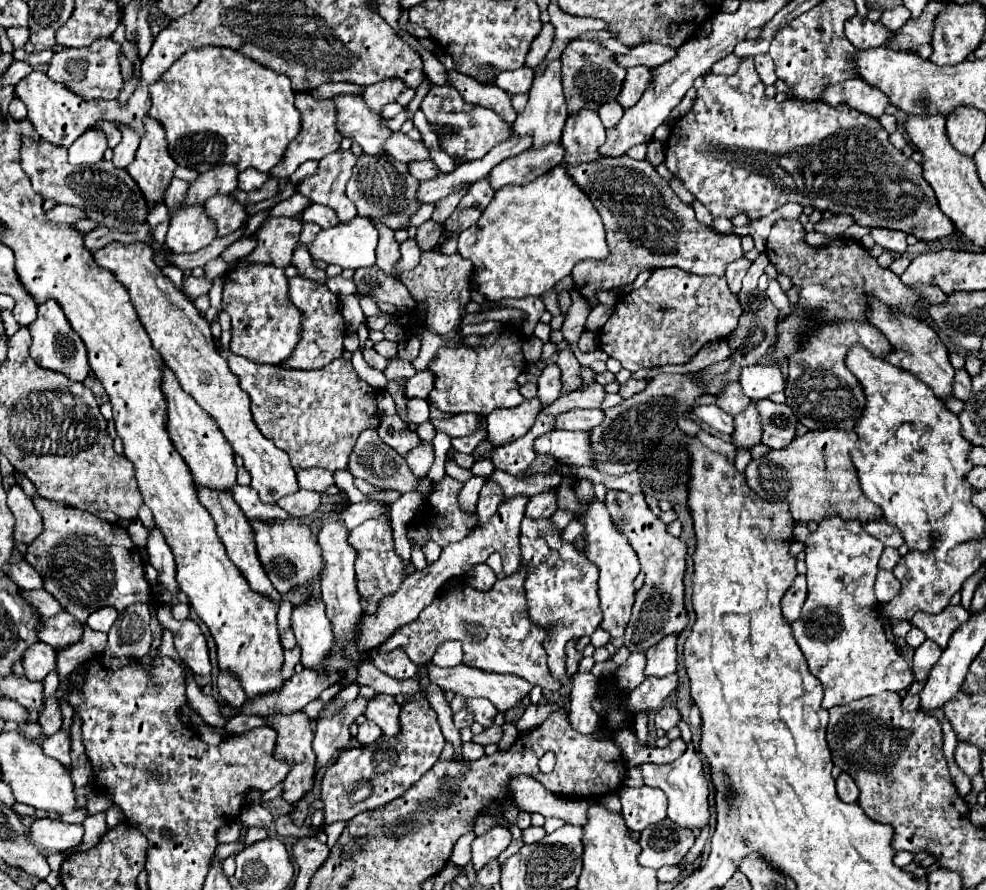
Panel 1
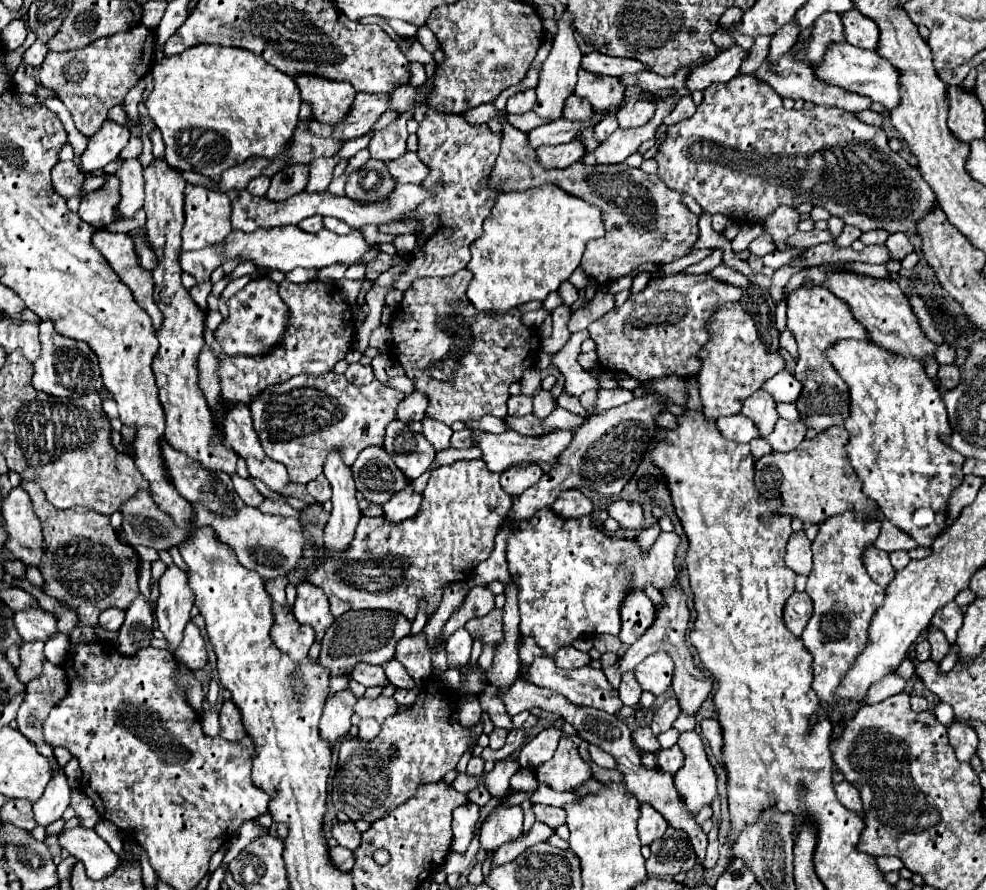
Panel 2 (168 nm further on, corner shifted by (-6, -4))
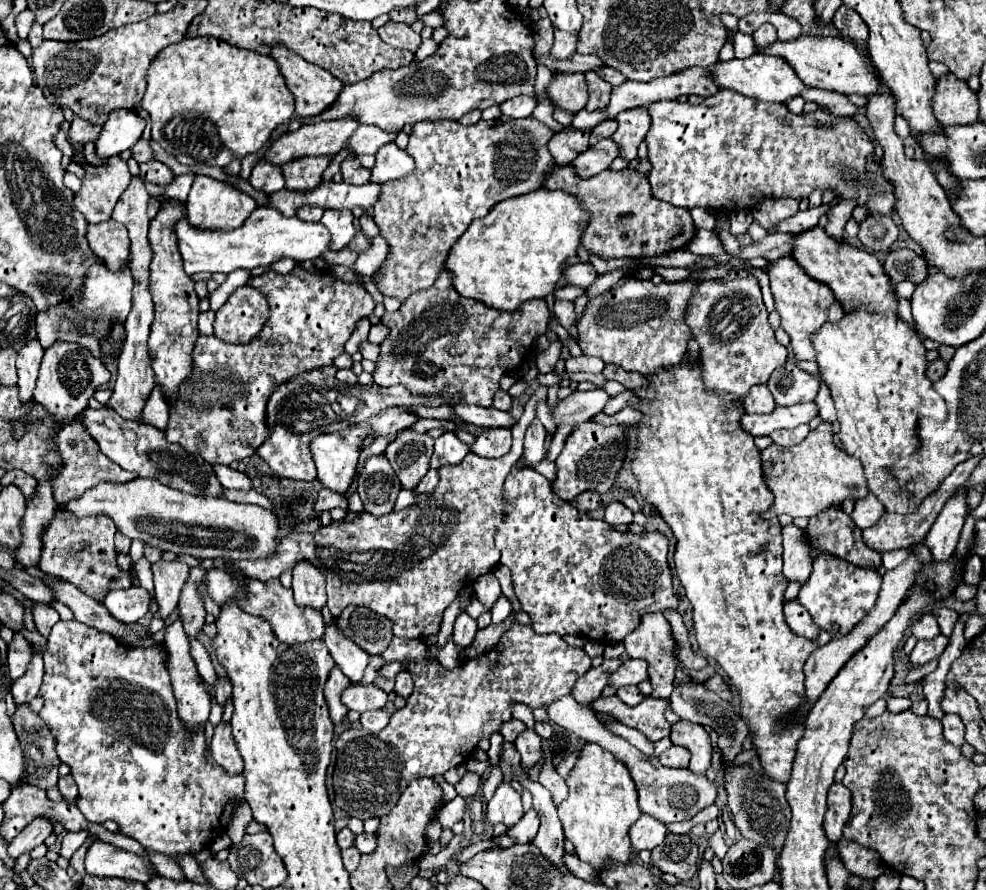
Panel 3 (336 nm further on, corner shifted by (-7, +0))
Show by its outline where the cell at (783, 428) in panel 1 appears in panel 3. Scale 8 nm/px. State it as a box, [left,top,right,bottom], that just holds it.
[770,424,810,448]

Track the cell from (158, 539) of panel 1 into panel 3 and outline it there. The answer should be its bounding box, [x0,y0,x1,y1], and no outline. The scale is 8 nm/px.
[164,616,210,730]

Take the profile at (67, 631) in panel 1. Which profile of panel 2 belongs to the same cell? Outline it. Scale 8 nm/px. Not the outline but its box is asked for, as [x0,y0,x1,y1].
[13,608,57,642]

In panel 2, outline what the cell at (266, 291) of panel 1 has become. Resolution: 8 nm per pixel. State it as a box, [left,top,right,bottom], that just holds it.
[215,278,287,356]

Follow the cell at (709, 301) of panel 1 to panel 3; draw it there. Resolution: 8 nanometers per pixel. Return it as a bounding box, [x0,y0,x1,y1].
[578,278,696,376]

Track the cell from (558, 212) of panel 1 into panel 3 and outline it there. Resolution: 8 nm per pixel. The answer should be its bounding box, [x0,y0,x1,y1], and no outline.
[446,190,590,312]

